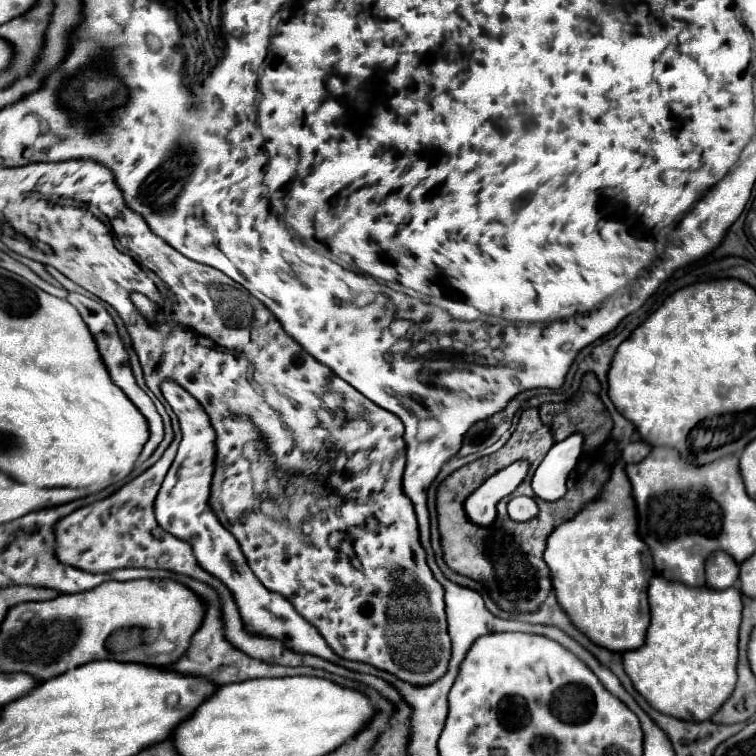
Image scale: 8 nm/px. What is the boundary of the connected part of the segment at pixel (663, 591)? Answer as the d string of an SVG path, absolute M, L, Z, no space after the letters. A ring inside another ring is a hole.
M654 575L648 587L648 603L651 618L644 645L622 653L628 677L636 691L660 713L690 721L710 719L736 685L740 589L688 587Z

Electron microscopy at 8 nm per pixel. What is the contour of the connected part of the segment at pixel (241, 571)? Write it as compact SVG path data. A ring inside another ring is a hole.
M164 379L160 389L164 399L170 403L172 411L176 413L180 421L180 431L182 431L178 455L156 497L156 521L160 523L160 527L172 533L174 537L190 543L200 565L228 585L228 589L236 597L236 605L240 609L242 621L250 631L276 637L284 641L284 645L288 645L290 649L296 649L298 653L312 653L346 667L346 659L336 657L336 653L332 653L330 645L324 641L324 637L320 637L316 627L304 621L304 617L296 613L296 609L288 603L286 597L282 597L280 593L268 591L258 581L258 577L248 567L236 537L232 537L232 533L228 533L228 529L220 525L220 519L210 509L210 485L214 477L214 459L216 459L216 431L204 407L196 399L192 399L182 385L178 385L172 379L170 381Z

